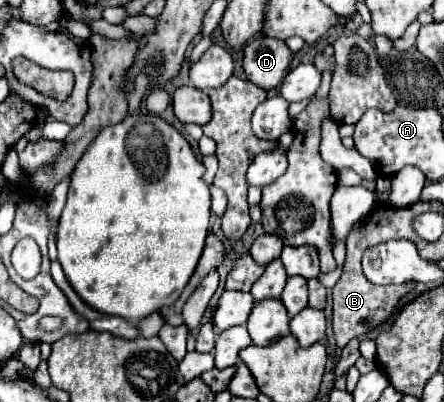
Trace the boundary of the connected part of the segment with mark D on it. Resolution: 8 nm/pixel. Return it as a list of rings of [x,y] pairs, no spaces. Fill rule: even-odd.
[[[258,36],[244,46],[244,72],[246,78],[264,88],[276,88],[290,70],[292,52],[284,40]]]

